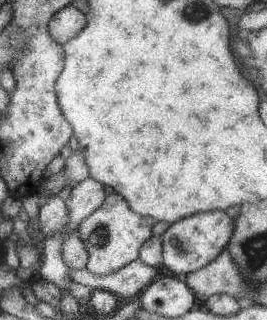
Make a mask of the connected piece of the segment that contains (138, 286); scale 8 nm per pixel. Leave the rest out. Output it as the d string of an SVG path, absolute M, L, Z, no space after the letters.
M138 258L130 264L126 264L120 270L108 274L108 276L96 276L87 268L82 270L70 269L70 274L76 282L80 282L80 284L91 288L93 291L95 289L106 289L112 294L130 298L136 296L138 292L143 292L154 280L157 270L142 264Z

